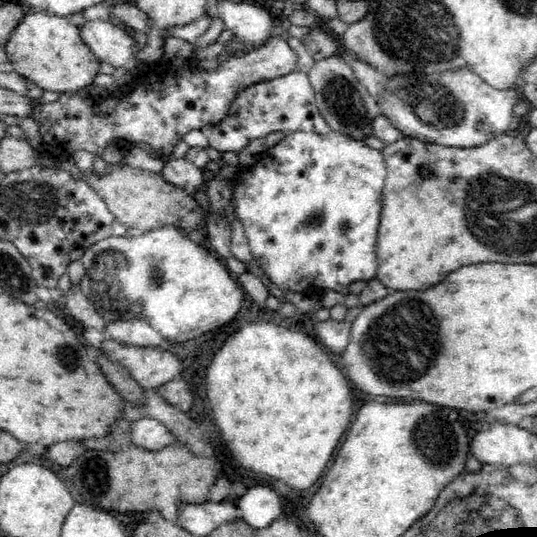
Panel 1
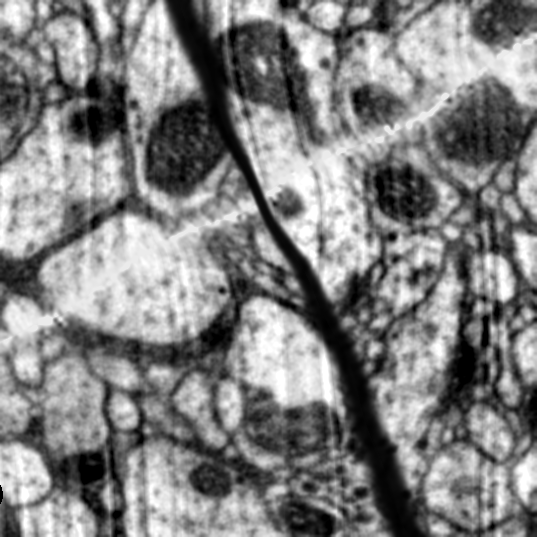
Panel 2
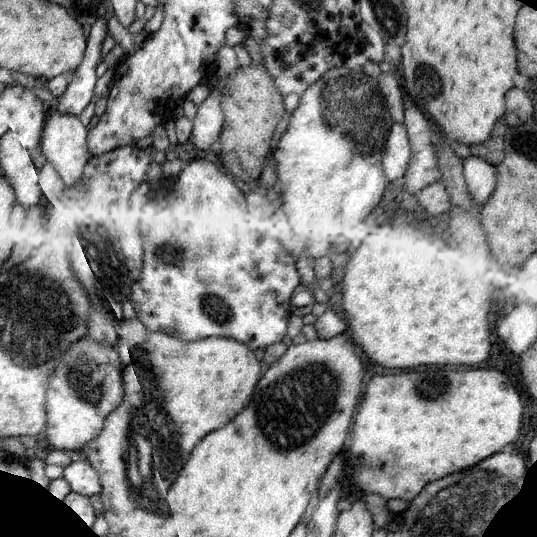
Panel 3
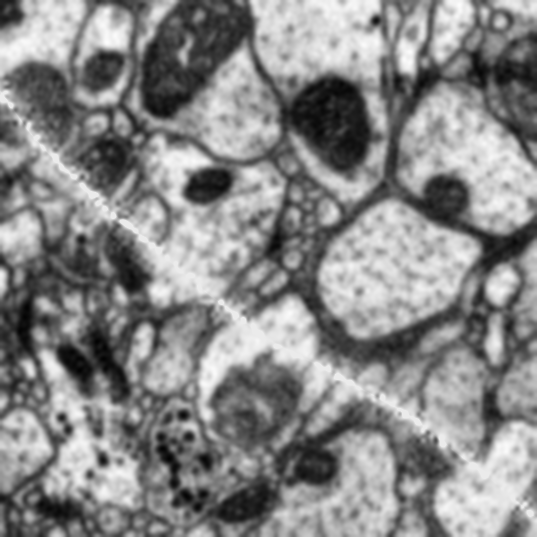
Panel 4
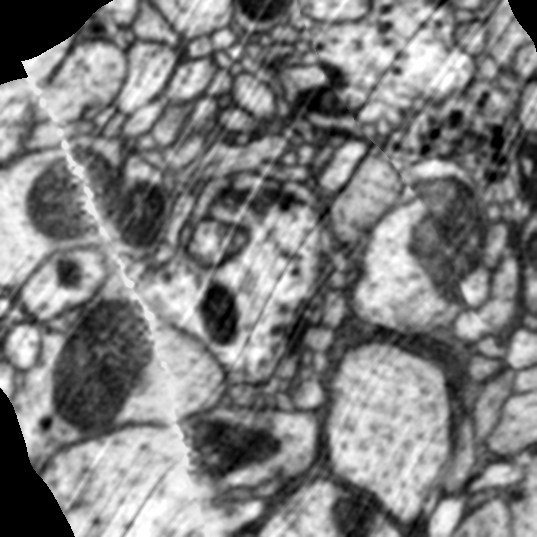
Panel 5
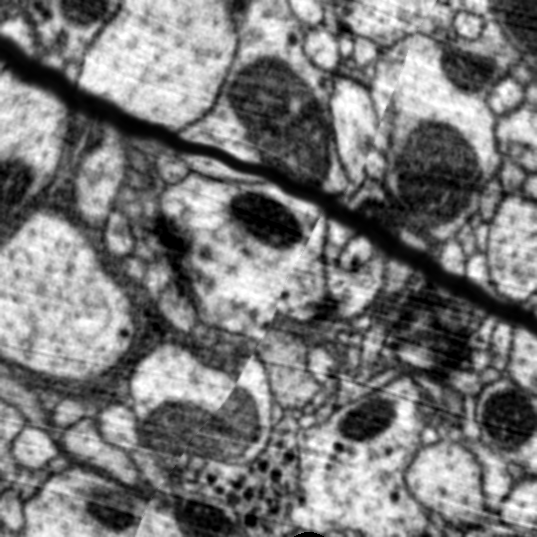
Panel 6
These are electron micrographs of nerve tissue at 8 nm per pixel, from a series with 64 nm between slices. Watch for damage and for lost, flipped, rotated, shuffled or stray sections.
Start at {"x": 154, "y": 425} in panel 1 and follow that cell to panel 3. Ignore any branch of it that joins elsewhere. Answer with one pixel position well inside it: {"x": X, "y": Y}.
{"x": 478, "y": 176}

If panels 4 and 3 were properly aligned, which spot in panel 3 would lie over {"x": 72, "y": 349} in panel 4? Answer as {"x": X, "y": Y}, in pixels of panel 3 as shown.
{"x": 160, "y": 79}

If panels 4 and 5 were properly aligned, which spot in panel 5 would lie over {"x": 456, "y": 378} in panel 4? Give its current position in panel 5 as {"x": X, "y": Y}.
{"x": 510, "y": 428}

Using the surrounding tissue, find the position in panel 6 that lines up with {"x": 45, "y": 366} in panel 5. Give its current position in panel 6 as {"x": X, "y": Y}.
{"x": 299, "y": 56}

